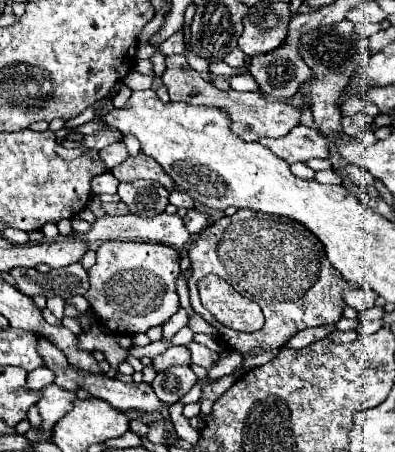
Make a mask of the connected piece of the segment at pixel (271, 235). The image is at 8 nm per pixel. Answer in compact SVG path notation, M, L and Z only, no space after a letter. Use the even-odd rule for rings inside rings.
M238 209L232 217L222 217L206 227L188 249L188 257L194 267L194 275L188 285L190 303L208 323L216 327L216 319L202 307L198 297L198 281L208 273L224 277L238 293L256 301L264 311L266 323L260 331L240 333L232 329L218 329L224 343L232 343L230 347L244 353L244 371L272 360L294 333L306 327L334 325L346 307L344 293L356 289L354 283L346 283L346 279L330 267L326 255L322 255L322 243L318 243L318 239L314 239L314 235L310 235L310 231L306 231L300 223L282 221L250 209ZM218 253L226 253L226 265Z

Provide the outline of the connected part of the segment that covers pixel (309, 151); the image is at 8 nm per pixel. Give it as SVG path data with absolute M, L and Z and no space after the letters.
M296 125L294 129L290 129L288 135L278 137L278 139L262 137L262 139L258 139L258 143L262 143L276 157L280 157L288 163L310 161L314 157L328 157L326 139L306 125Z

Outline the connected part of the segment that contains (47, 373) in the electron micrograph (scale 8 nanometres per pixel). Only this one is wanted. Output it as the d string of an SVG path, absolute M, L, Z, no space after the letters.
M40 367L28 373L28 387L34 391L40 391L42 387L50 385L54 381L54 371L50 371L48 367Z

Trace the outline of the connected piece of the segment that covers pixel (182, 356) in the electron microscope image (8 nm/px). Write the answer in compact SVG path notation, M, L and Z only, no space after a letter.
M184 345L170 347L164 353L154 357L156 371L164 371L164 369L168 369L172 365L190 365L190 351Z

